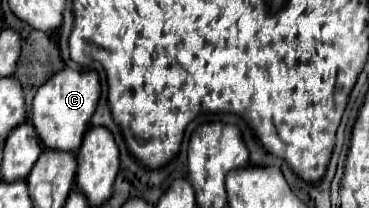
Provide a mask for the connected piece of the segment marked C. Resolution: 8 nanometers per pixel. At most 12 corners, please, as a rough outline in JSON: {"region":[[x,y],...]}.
{"region":[[63,68],[33,98],[49,150],[77,152],[101,96],[95,70]]}

